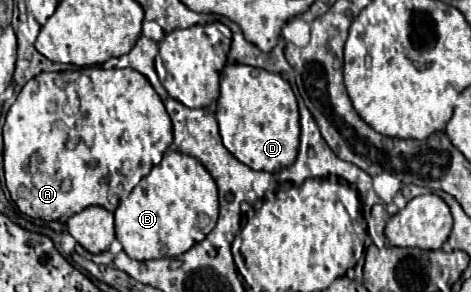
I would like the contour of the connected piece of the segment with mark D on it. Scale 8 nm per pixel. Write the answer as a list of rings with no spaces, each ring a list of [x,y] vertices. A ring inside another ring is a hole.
[[[229,63],[221,73],[221,95],[217,99],[217,123],[227,151],[255,171],[279,173],[289,167],[299,149],[297,99],[287,79],[279,73]]]

